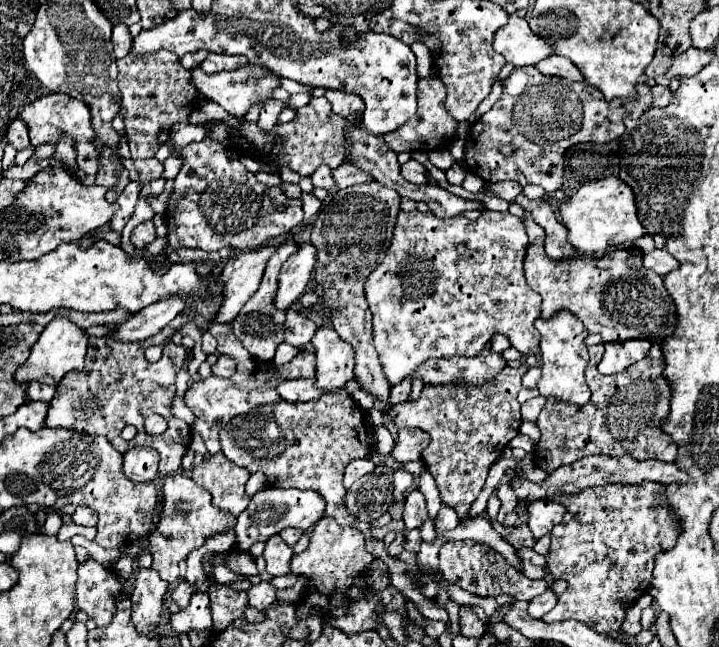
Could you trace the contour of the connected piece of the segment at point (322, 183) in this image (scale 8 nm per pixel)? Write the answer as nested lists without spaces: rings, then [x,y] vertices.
[[[319,167],[313,175],[311,175],[311,181],[315,187],[323,187],[323,189],[331,189],[333,187],[333,175],[331,175],[331,169],[329,167]]]

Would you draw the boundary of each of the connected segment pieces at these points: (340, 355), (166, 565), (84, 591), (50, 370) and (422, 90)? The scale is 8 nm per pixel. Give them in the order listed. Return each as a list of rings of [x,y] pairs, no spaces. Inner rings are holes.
[[[323,325],[313,335],[315,347],[315,363],[317,363],[317,387],[325,391],[341,389],[351,377],[355,369],[355,351],[351,345],[335,333],[331,325]]]
[[[175,473],[165,477],[163,481],[163,509],[161,509],[161,521],[157,529],[151,533],[151,555],[153,555],[153,569],[161,575],[161,579],[173,583],[177,581],[179,573],[179,561],[187,559],[187,553],[191,549],[197,549],[203,545],[203,541],[225,529],[231,521],[231,527],[235,525],[235,517],[229,519],[229,515],[217,507],[211,505],[211,497],[205,489],[201,489],[193,479],[185,477],[183,473]],[[175,573],[175,575],[171,575]]]
[[[91,557],[79,565],[77,607],[83,609],[97,623],[97,627],[109,625],[121,595],[123,585],[115,571],[103,567]]]
[[[55,317],[45,327],[45,331],[37,339],[37,343],[31,347],[29,359],[15,371],[15,381],[21,385],[25,385],[29,381],[37,381],[37,383],[45,383],[45,385],[59,385],[59,381],[69,371],[79,371],[83,367],[83,359],[85,359],[85,351],[87,351],[87,339],[89,337],[83,333],[81,327],[73,325],[65,317]]]
[[[439,77],[419,79],[417,99],[419,99],[417,113],[401,129],[395,129],[393,133],[389,133],[385,137],[387,145],[395,153],[399,153],[399,151],[415,151],[419,147],[429,147],[431,151],[441,149],[441,147],[447,147],[455,137],[457,121],[453,121],[453,117],[449,117],[449,113],[445,113],[445,85],[443,85],[443,81]]]

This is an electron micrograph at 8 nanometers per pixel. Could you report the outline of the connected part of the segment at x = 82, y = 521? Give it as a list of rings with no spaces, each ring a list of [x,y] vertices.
[[[87,505],[77,507],[71,517],[73,517],[73,523],[77,523],[77,525],[85,525],[85,527],[97,525],[97,513],[93,513],[93,509],[89,509]]]

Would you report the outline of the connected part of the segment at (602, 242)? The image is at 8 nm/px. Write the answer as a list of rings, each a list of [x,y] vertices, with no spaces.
[[[605,177],[605,179],[583,183],[571,199],[559,205],[559,215],[569,231],[567,235],[569,243],[577,251],[587,255],[605,251],[611,243],[621,245],[645,235],[645,229],[637,219],[633,191],[619,177]]]

